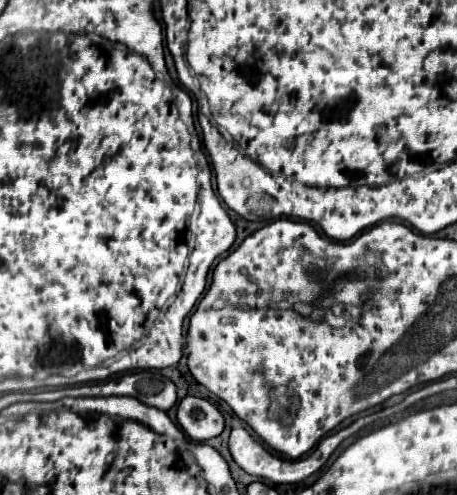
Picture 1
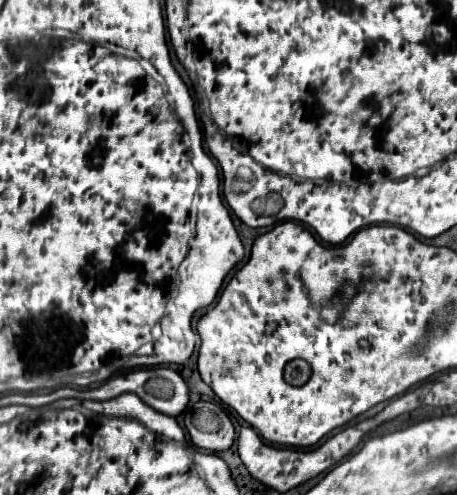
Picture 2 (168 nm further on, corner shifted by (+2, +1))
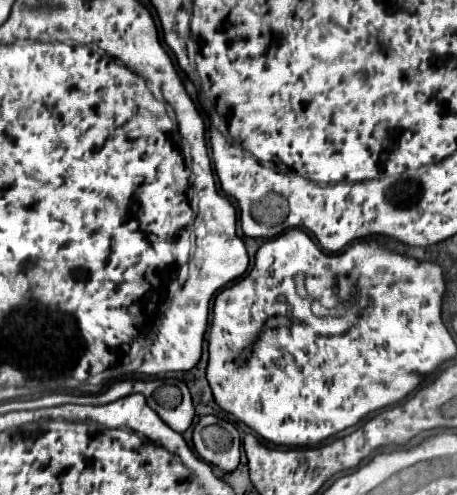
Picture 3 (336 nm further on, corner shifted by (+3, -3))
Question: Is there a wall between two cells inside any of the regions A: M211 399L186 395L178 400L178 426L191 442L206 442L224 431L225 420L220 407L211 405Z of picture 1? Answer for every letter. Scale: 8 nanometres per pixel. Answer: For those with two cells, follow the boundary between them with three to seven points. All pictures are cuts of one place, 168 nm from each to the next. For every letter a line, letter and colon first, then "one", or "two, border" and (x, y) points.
A: one

